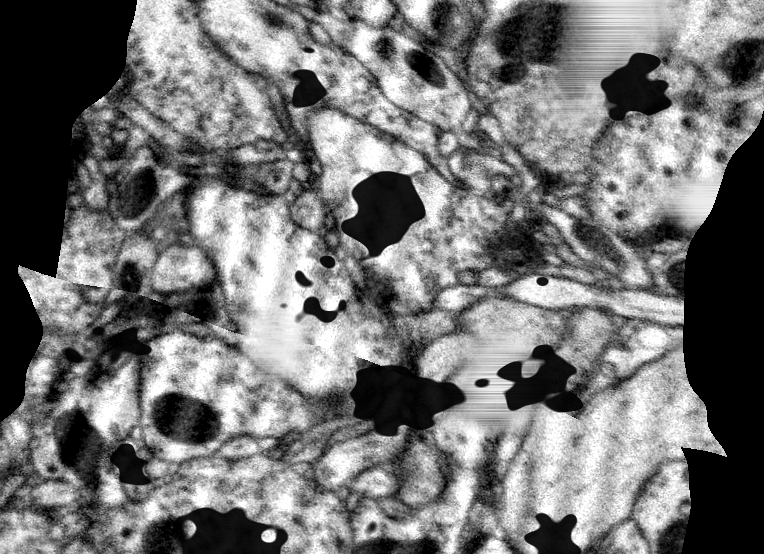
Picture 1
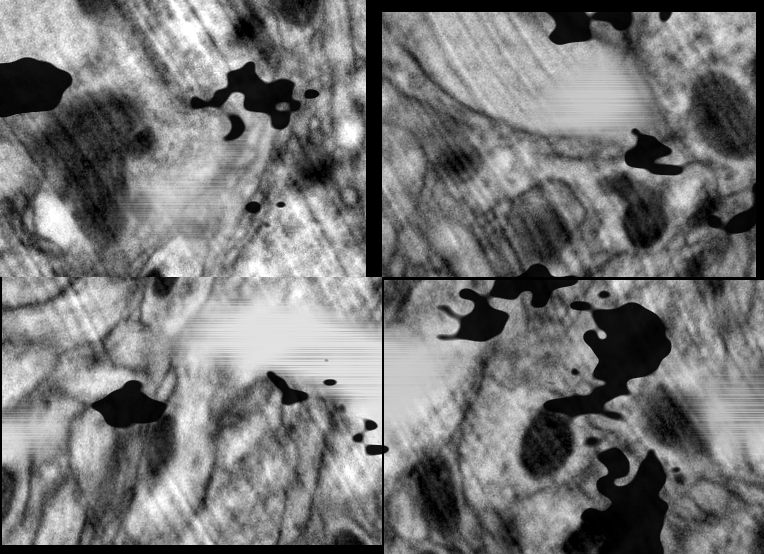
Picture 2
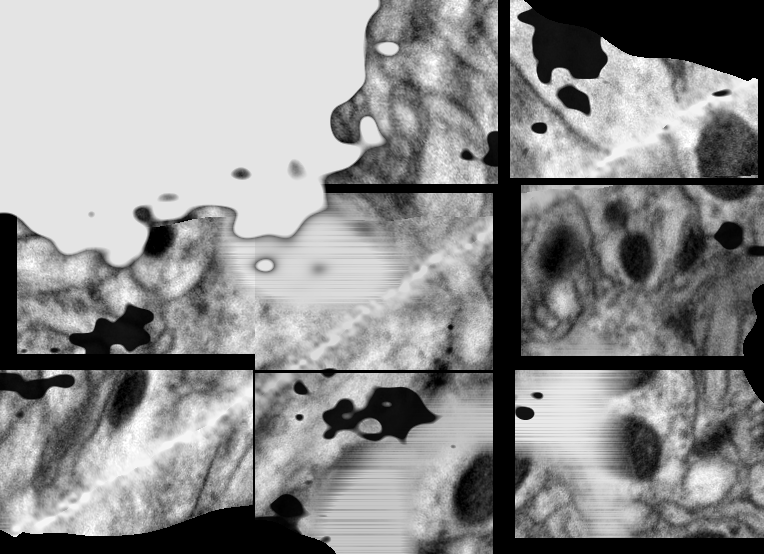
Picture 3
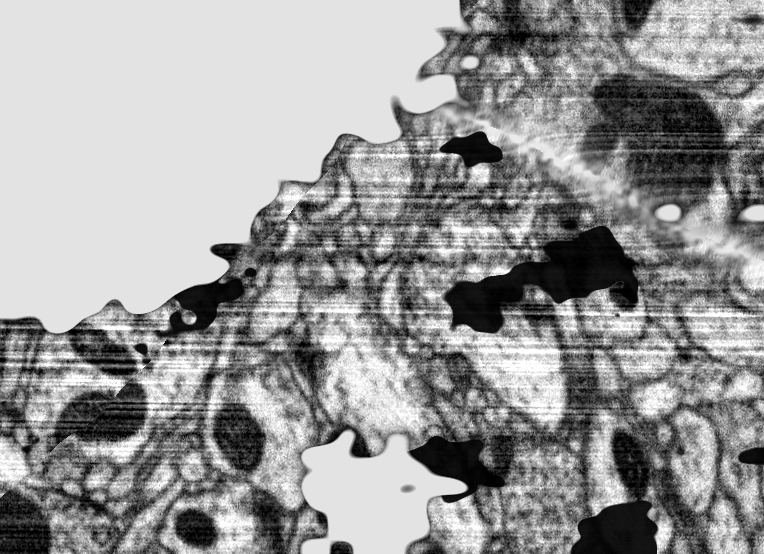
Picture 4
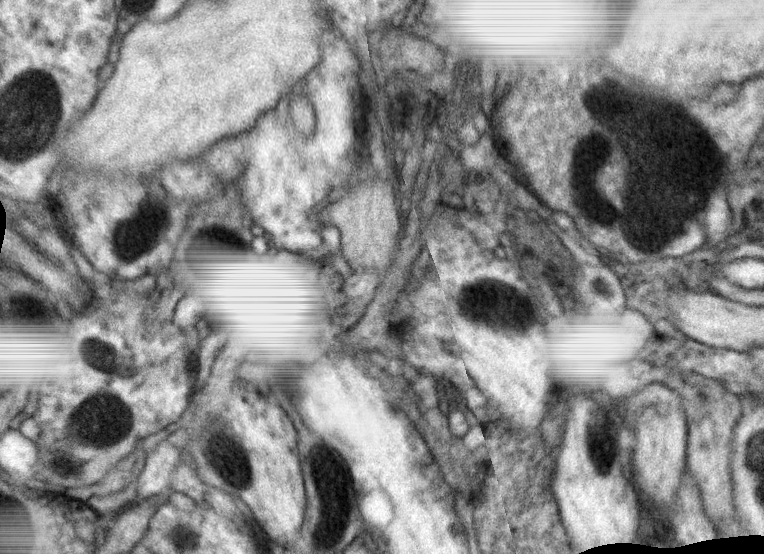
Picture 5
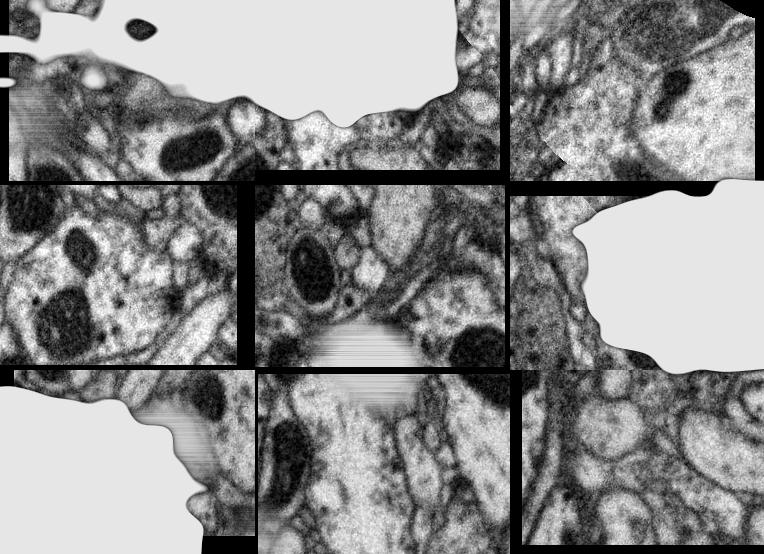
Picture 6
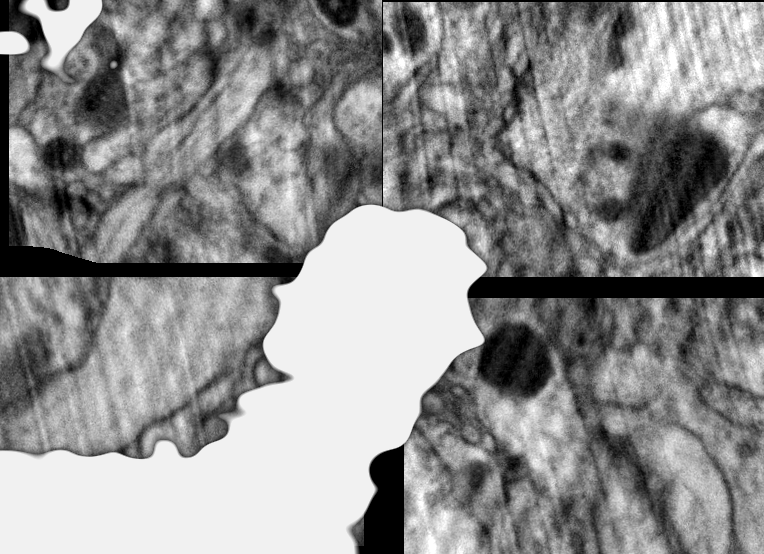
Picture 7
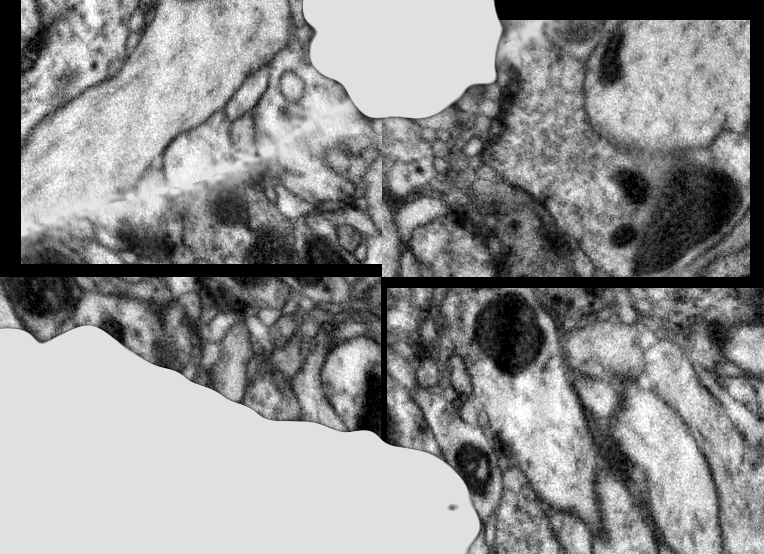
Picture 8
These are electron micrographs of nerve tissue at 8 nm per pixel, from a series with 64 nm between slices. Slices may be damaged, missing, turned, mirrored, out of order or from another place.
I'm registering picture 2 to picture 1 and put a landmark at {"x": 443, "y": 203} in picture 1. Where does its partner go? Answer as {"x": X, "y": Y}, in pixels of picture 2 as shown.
{"x": 280, "y": 234}

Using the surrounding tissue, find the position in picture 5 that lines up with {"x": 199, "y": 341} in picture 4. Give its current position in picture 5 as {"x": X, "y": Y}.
{"x": 182, "y": 361}

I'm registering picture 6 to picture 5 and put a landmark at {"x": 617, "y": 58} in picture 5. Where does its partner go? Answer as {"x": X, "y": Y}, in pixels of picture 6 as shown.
{"x": 660, "y": 134}

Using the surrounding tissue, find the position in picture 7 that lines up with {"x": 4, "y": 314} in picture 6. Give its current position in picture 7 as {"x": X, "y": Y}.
{"x": 37, "y": 112}

